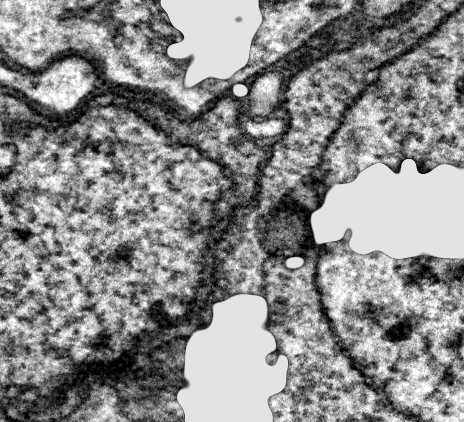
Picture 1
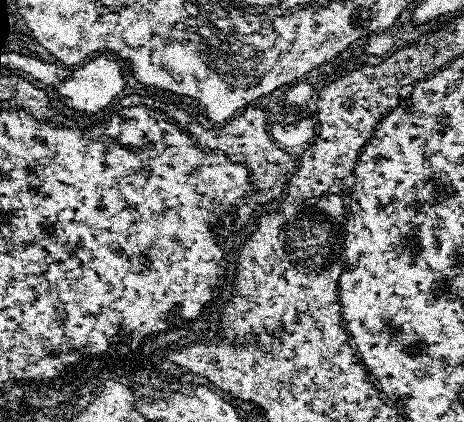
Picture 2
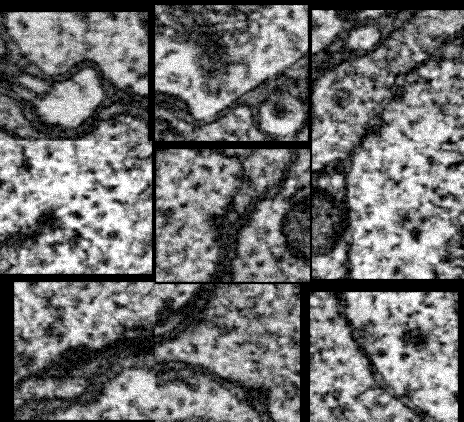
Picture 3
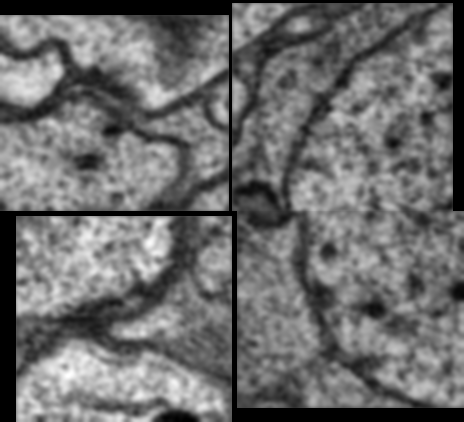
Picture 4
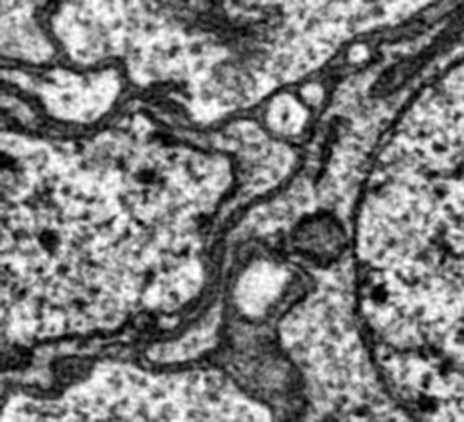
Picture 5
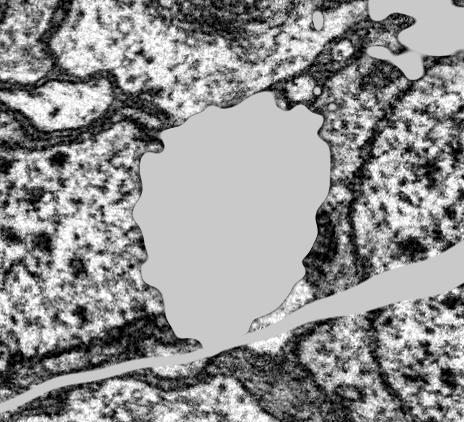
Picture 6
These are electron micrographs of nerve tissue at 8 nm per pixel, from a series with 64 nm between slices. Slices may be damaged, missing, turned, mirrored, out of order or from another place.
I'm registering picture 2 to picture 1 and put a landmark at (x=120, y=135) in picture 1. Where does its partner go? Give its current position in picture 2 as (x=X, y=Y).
(x=150, y=135)

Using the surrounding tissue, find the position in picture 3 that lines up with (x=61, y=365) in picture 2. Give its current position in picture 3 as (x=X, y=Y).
(x=81, y=361)

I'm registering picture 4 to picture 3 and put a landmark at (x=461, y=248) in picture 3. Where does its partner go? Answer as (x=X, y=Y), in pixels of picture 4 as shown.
(x=412, y=233)

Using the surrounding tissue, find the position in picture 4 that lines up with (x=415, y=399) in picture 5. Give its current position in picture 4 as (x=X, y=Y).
(x=365, y=357)

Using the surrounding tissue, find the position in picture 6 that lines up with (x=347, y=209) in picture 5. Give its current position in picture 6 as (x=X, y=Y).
(x=340, y=201)

